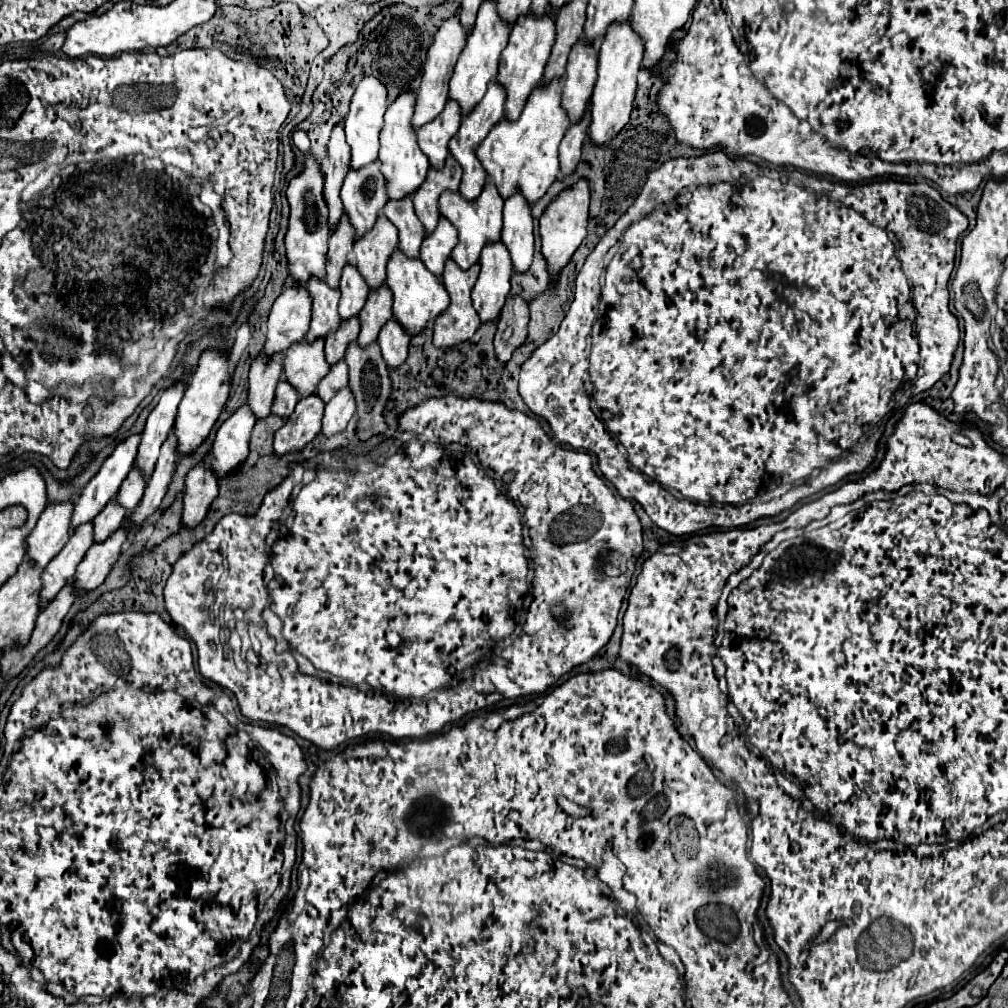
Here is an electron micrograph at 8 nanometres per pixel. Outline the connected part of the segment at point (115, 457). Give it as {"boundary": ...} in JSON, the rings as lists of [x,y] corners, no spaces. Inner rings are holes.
{"boundary":[[[131,435],[123,443],[119,443],[111,457],[105,459],[99,473],[87,483],[79,501],[75,503],[75,511],[71,515],[71,531],[75,531],[81,523],[89,523],[95,515],[105,507],[119,491],[127,473],[133,467],[133,459],[137,455],[139,435]]]}

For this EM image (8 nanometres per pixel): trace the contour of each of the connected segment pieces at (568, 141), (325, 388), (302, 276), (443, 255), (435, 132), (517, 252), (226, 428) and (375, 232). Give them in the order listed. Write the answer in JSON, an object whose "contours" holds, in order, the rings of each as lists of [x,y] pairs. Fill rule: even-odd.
{"contours":[[[[589,111],[585,113],[583,121],[577,125],[571,125],[559,145],[559,163],[561,163],[561,175],[569,177],[577,163],[581,161],[581,145],[587,137],[587,127],[589,127]]],[[[339,361],[337,365],[331,367],[327,377],[319,383],[317,395],[321,397],[323,403],[327,403],[337,391],[341,391],[341,387],[347,387],[347,363],[345,361]]],[[[307,155],[305,171],[289,183],[287,199],[289,199],[289,205],[291,205],[289,231],[285,235],[289,273],[291,273],[295,283],[305,285],[311,277],[317,277],[317,279],[325,277],[325,255],[327,255],[325,241],[329,239],[327,205],[325,205],[325,199],[323,199],[323,173],[321,173],[319,163],[313,157]]],[[[441,217],[437,229],[423,239],[421,261],[433,275],[441,275],[445,261],[449,259],[455,245],[457,245],[457,229],[451,223],[447,223],[445,217]]],[[[449,101],[435,121],[417,129],[417,143],[421,145],[421,151],[429,159],[429,165],[433,169],[441,169],[445,165],[445,159],[449,155],[447,143],[457,133],[459,123],[461,109],[457,107],[457,103]]],[[[513,195],[503,207],[501,241],[507,247],[515,273],[525,273],[533,259],[533,217],[529,203],[521,195]]],[[[243,405],[219,427],[211,453],[211,469],[219,479],[245,463],[253,425],[255,415],[247,405]]],[[[379,217],[375,227],[359,243],[355,243],[355,267],[369,289],[379,289],[385,283],[385,267],[395,249],[397,229],[385,217]]]]}

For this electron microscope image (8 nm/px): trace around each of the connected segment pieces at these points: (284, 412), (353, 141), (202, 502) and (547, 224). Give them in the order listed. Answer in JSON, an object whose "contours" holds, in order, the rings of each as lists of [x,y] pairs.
{"contours":[[[[279,381],[271,413],[277,415],[277,417],[289,417],[293,413],[293,409],[295,409],[297,401],[299,401],[297,391],[287,381]]],[[[365,77],[351,99],[351,109],[345,117],[345,137],[351,147],[351,169],[361,169],[377,159],[379,151],[379,131],[383,125],[383,115],[387,111],[387,89],[375,77]]],[[[203,463],[195,465],[185,477],[185,493],[183,493],[183,513],[181,525],[193,529],[205,519],[213,499],[217,497],[217,477],[205,469]]],[[[581,179],[571,189],[565,189],[547,207],[547,211],[539,219],[539,231],[541,231],[541,241],[543,241],[541,253],[543,253],[545,261],[547,261],[547,271],[549,271],[551,281],[557,281],[557,275],[571,261],[573,253],[577,251],[577,247],[585,239],[585,235],[587,235],[587,219],[589,219],[589,183],[585,179]]]]}

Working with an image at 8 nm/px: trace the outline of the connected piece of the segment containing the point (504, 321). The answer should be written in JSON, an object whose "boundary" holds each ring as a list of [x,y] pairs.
{"boundary":[[[509,295],[501,317],[497,321],[495,333],[495,353],[499,363],[507,363],[513,351],[525,343],[527,339],[527,323],[529,323],[529,305],[521,297]]]}

